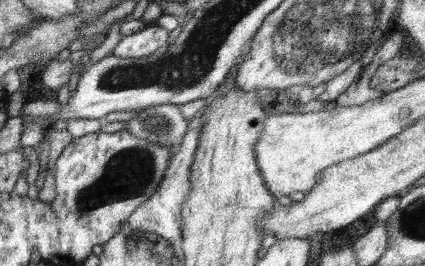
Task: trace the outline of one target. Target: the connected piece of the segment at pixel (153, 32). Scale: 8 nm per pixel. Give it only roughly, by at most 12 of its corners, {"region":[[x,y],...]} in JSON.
{"region":[[151,23],[123,36],[112,53],[145,58],[165,46],[168,30]]}

